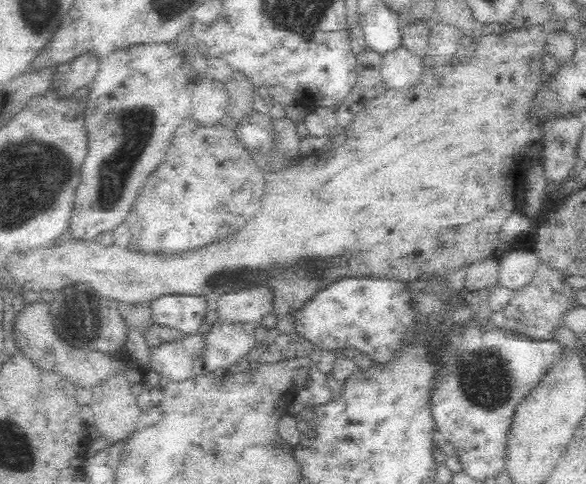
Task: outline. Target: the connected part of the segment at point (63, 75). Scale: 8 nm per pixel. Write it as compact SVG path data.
M92 51L77 55L73 59L58 65L57 75L52 87L59 90L61 96L69 96L74 92L88 86L97 76L101 57Z

